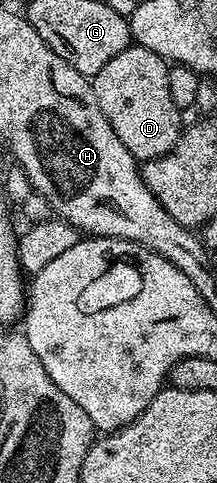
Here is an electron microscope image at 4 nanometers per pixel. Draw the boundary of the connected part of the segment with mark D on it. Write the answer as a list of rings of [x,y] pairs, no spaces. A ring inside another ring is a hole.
[[[133,43],[126,51],[114,55],[114,59],[110,59],[110,63],[106,63],[106,67],[102,67],[102,71],[91,78],[92,90],[98,99],[98,107],[102,107],[102,115],[106,115],[110,127],[114,127],[114,135],[118,135],[122,143],[126,143],[126,151],[130,151],[130,155],[134,155],[140,163],[166,155],[172,150],[174,143],[178,143],[182,132],[182,110],[176,106],[174,99],[170,99],[169,68],[169,62],[159,53]]]

